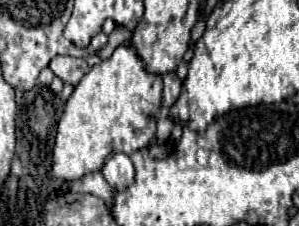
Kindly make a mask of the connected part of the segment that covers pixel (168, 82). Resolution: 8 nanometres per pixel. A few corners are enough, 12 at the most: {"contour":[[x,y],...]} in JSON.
{"contour":[[177,74],[163,76],[161,106],[171,108],[181,92]]}

